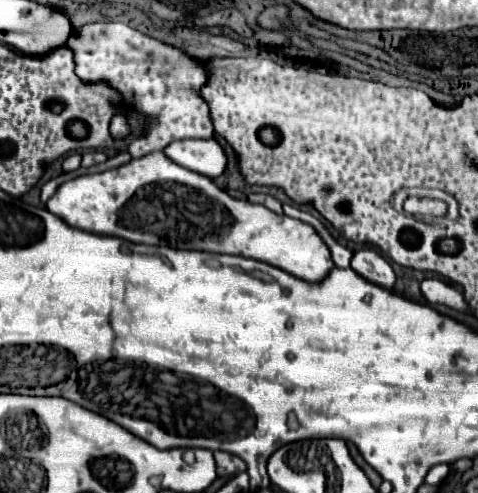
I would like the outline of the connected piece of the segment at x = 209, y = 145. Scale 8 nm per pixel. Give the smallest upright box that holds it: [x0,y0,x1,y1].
[163,139,227,177]

